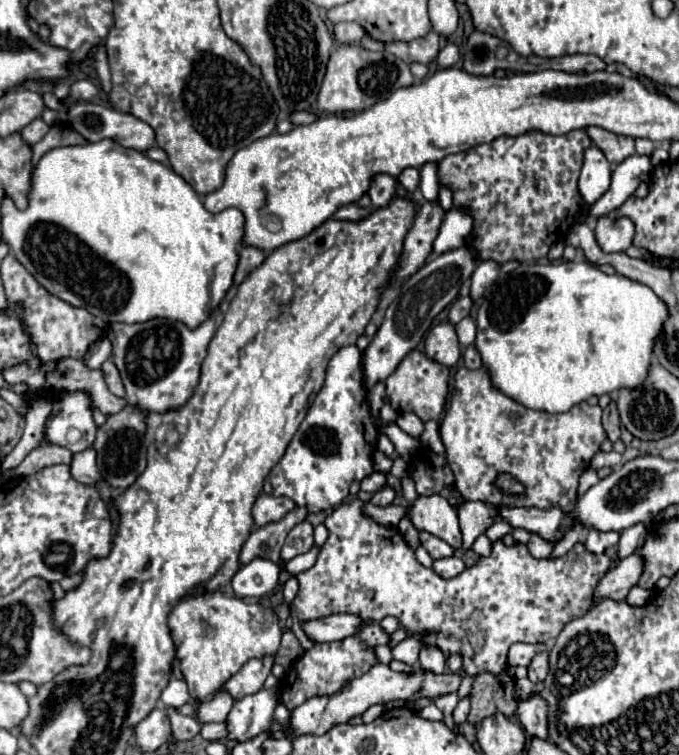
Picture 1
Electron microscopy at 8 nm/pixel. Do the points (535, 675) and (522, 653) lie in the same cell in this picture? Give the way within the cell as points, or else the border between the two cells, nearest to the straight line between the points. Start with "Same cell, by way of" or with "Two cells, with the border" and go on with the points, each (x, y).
Two cells, with the border (528, 667), (530, 665), (530, 662), (532, 661), (532, 658), (535, 658), (536, 654), (543, 653), (544, 650), (548, 650)

